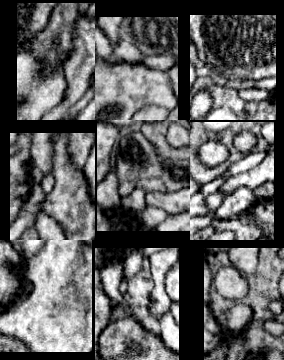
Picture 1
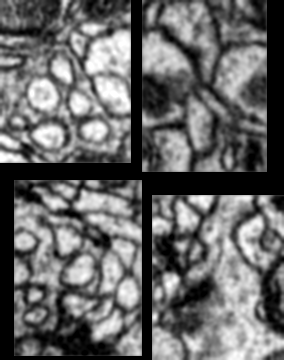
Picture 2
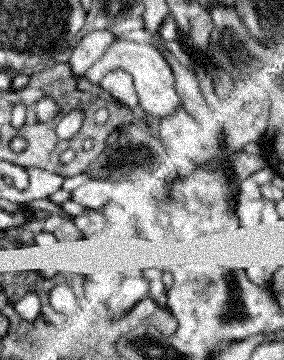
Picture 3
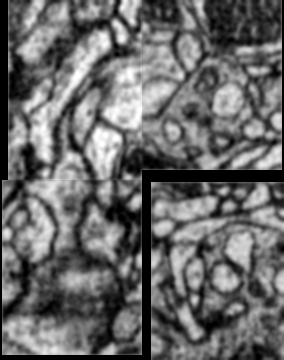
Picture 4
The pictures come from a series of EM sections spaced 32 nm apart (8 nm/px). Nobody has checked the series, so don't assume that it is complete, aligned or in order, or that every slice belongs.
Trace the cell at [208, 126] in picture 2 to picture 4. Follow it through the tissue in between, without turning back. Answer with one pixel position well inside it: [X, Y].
[82, 115]

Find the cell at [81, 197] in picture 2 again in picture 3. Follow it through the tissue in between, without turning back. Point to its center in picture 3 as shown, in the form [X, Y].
[218, 304]

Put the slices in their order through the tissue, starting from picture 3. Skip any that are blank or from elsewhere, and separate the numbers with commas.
3, 4, 1, 2

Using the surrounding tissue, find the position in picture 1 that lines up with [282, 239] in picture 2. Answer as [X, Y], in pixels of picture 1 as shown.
[20, 237]

